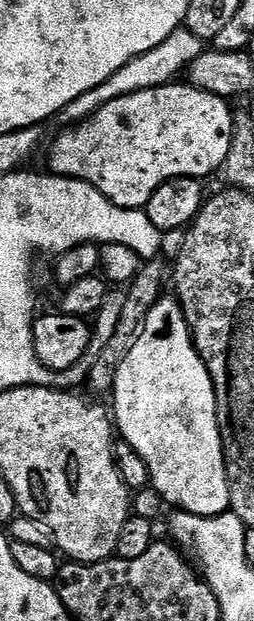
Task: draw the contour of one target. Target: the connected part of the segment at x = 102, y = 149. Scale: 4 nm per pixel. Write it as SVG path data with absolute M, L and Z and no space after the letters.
M171 82L163 85L160 88L144 89L136 93L130 93L127 96L116 98L115 101L110 101L106 105L100 106L99 109L87 117L81 123L76 123L73 126L67 127L67 132L62 132L54 140L54 145L50 148L50 168L49 171L55 176L67 176L70 180L83 180L88 182L100 194L104 194L104 198L108 198L116 206L121 208L137 208L145 209L148 198L152 198L154 191L159 188L164 182L169 180L181 180L183 178L207 178L214 171L216 173L223 167L225 156L228 154L229 144L232 140L232 135L236 132L234 126L234 116L230 113L230 108L225 99L220 96L213 96L199 88L190 87L189 83Z

